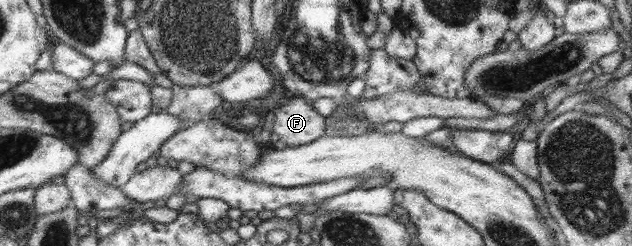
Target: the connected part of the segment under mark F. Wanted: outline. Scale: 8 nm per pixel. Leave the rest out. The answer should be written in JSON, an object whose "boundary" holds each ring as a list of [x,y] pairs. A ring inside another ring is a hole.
{"boundary":[[[292,99],[273,111],[272,132],[287,146],[306,145],[325,133],[325,118],[313,109],[309,101]]]}

